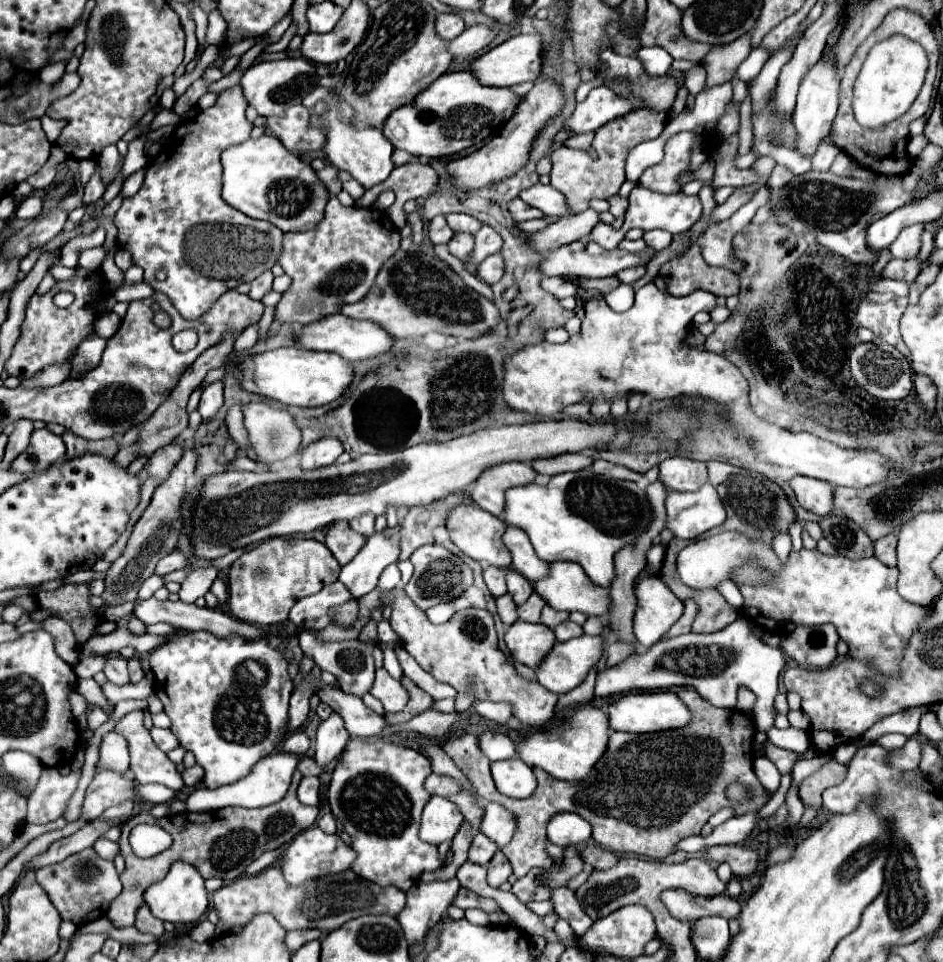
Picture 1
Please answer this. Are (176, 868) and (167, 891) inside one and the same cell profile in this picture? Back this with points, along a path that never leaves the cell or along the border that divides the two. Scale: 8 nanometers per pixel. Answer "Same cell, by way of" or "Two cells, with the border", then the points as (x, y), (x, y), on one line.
Same cell, by way of (176, 880)

